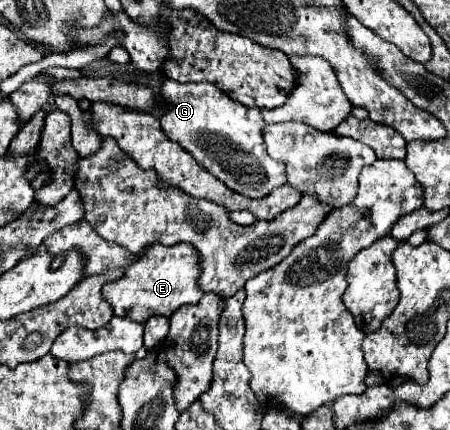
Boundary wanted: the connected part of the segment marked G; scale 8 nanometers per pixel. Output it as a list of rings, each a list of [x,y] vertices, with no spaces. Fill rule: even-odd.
[[[173,79],[161,83],[157,101],[163,103],[159,121],[169,139],[179,143],[205,171],[223,181],[229,189],[259,199],[269,195],[275,187],[285,185],[285,169],[281,163],[269,159],[265,151],[261,137],[265,121],[259,109],[233,103],[211,83],[177,83]]]

